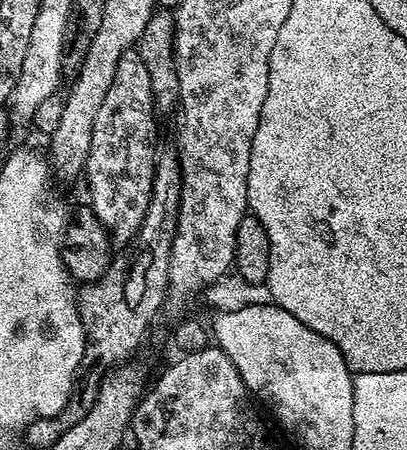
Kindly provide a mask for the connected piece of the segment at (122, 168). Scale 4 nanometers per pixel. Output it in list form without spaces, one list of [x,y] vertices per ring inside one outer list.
[[[127,52],[115,68],[115,78],[91,132],[91,148],[83,171],[89,185],[88,205],[102,222],[110,239],[129,242],[145,222],[153,198],[153,116],[155,107],[151,76],[136,52]]]

